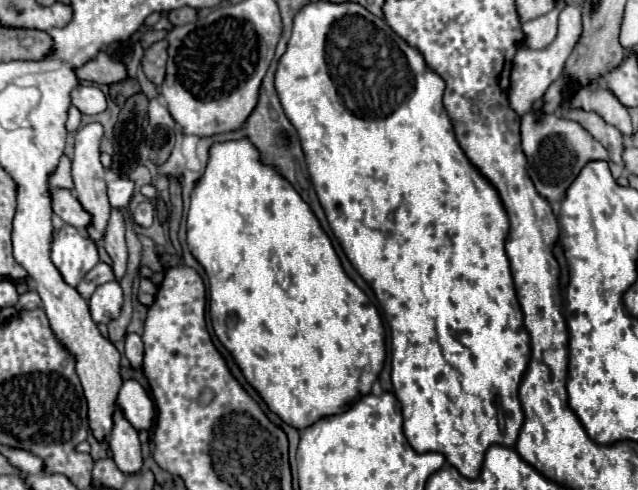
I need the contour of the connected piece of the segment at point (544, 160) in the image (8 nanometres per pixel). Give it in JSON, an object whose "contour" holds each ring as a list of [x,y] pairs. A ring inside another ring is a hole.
{"contour":[[[526,113],[520,121],[522,131],[522,151],[526,155],[526,173],[532,179],[538,195],[542,195],[550,203],[562,201],[566,197],[566,189],[574,183],[574,177],[582,171],[582,165],[586,161],[606,161],[610,165],[610,173],[614,179],[622,175],[622,165],[616,165],[608,159],[606,149],[590,137],[590,133],[576,121],[568,121],[556,115],[538,115],[538,113]]]}

